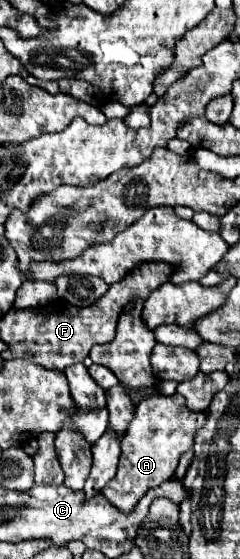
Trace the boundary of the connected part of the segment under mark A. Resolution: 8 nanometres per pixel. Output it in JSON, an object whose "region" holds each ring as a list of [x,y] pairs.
{"region":[[[179,393],[171,397],[151,395],[141,399],[141,403],[135,407],[133,421],[129,423],[129,429],[121,441],[117,475],[103,489],[107,501],[111,505],[119,505],[119,509],[127,513],[147,493],[147,489],[153,489],[161,485],[161,481],[173,477],[179,457],[185,451],[193,449],[195,431],[205,425],[207,417],[209,417],[207,411],[195,413],[187,409],[185,397],[181,397]]]}

